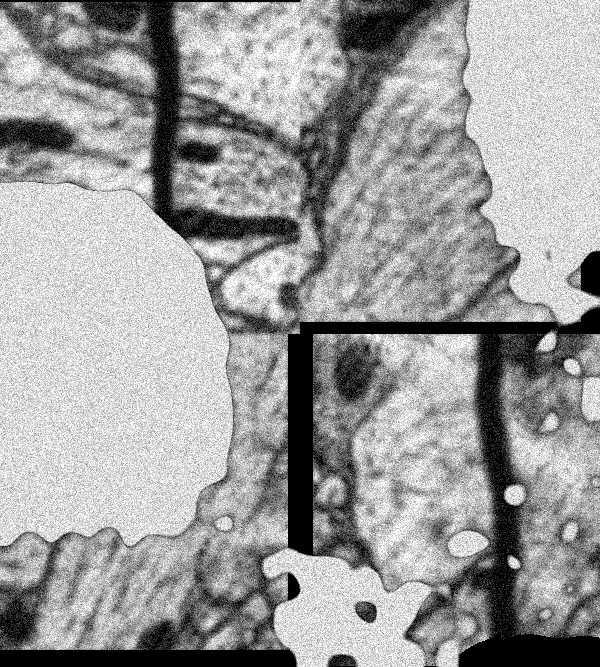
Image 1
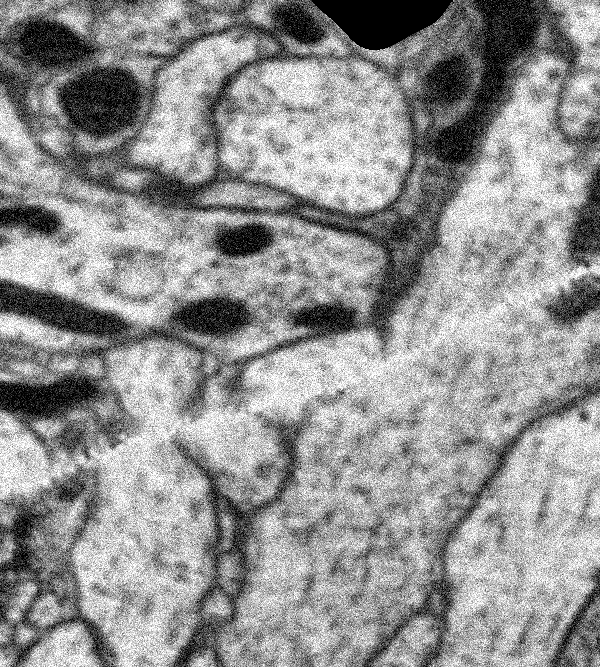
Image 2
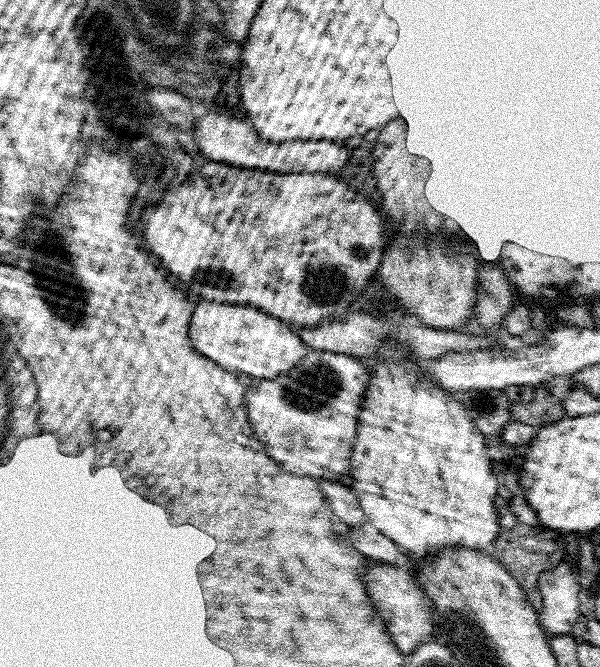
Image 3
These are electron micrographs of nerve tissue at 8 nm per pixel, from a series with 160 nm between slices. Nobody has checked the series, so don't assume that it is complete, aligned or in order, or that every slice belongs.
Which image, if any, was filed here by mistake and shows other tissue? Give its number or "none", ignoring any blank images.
none

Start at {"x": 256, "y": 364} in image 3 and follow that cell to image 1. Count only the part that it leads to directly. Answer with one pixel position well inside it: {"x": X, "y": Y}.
{"x": 265, "y": 284}

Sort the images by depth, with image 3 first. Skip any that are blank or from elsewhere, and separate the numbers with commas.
3, 2, 1

